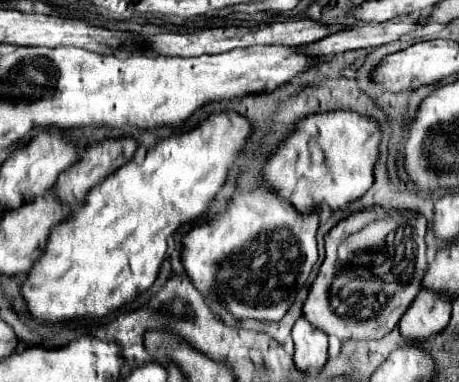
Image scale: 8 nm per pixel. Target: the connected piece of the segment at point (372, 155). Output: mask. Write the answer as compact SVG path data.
M340 111L340 113L320 113L306 117L296 125L296 131L274 151L268 165L264 167L266 185L276 189L302 213L308 213L314 207L320 207L322 203L328 203L334 211L344 209L350 201L360 199L372 187L374 165L380 157L380 141L382 133L378 121L368 115Z

